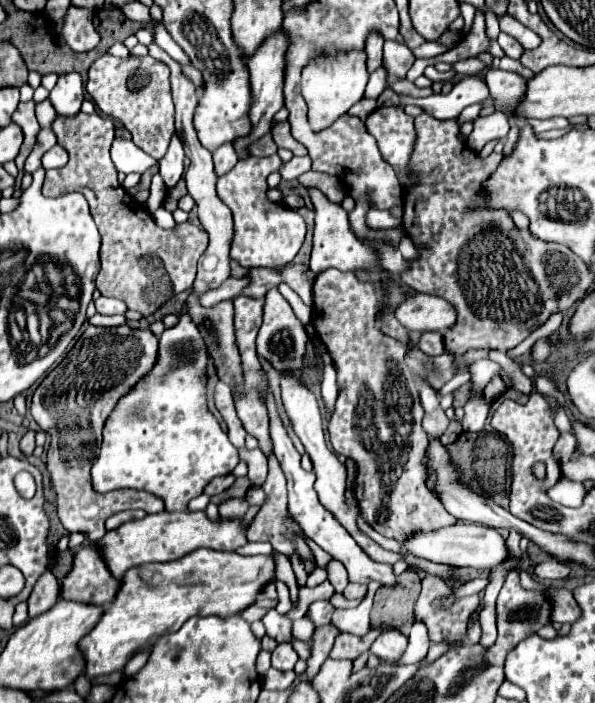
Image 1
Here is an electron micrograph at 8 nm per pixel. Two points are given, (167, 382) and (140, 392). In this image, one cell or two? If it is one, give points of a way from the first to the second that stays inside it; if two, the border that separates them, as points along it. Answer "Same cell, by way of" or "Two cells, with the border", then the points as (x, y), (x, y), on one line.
Same cell, by way of (155, 394)

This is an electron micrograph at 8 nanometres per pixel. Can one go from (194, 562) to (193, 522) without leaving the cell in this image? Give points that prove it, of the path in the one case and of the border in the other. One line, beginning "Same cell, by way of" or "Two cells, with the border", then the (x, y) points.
Two cells, with the border (120, 580), (131, 567), (138, 567), (152, 562), (176, 561), (197, 549), (205, 548), (226, 552), (236, 551)

